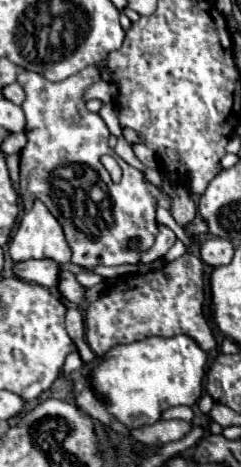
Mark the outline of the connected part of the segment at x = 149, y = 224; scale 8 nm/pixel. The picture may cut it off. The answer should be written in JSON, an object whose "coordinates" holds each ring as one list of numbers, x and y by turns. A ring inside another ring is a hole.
{"coordinates":[[91,65,91,67,85,67,79,73,75,73,73,77,67,77,65,81,57,81,57,83,47,81,45,77,41,77,39,73,33,73,33,71,21,71,17,81,21,83,21,87,25,89,25,95,27,95,21,105,21,109,27,115,27,125,25,125,27,145,21,151,21,183,19,183,19,193,21,193,25,209,27,209,29,199,41,199,47,205,47,209,53,213,53,217,59,221,59,225,65,231,65,237,67,237,71,253,73,253,71,263,85,267,85,269,91,269,99,263,107,265,107,267,127,265,127,263,135,265,139,261,139,253,149,249,157,235,155,201,167,201,167,197,151,183,145,183,141,171,127,165,119,155,115,155,115,151,109,149,107,125,103,123,103,119,97,113,89,113,85,109,85,103,81,99,83,89,87,89,89,85,99,81,99,69,95,65],[103,155,115,157,117,163,121,165,123,177,119,183,111,181,107,169,101,163],[133,239,139,243,139,247,127,249,127,243]]}

